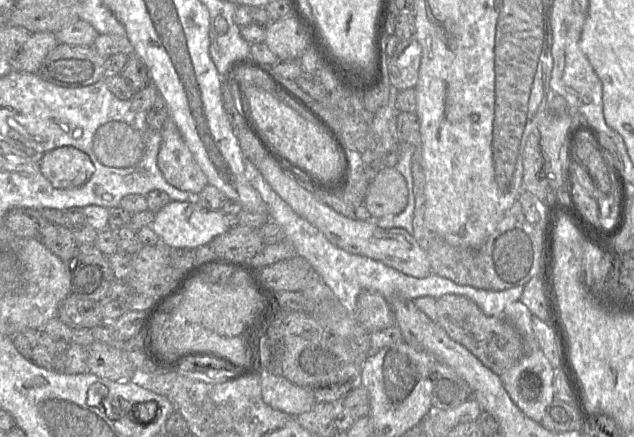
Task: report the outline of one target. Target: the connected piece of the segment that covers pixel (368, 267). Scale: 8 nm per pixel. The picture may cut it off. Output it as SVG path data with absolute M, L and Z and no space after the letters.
M246 159L244 173L248 182L258 191L267 205L270 219L275 221L285 231L286 240L293 244L296 255L305 258L312 265L320 280L331 289L348 313L352 315L356 309L357 298L363 291L381 294L390 305L391 297L415 300L420 297L431 296L438 299L447 294L457 294L472 300L485 315L490 317L502 316L506 305L521 299L524 286L491 291L460 285L435 273L423 278L416 278L391 268L382 262L346 252L329 242L315 226L296 214L266 182L258 168Z

